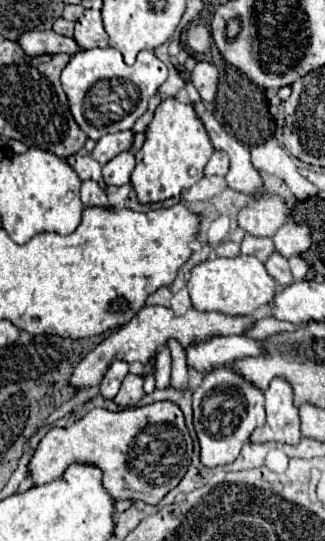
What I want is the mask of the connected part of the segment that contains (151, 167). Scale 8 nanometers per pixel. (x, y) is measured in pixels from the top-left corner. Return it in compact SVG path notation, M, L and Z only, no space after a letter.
M163 100L155 110L155 118L147 128L147 140L135 154L135 168L131 172L131 186L137 192L139 204L163 202L167 198L179 196L183 190L191 188L203 178L203 168L213 154L213 144L201 126L191 104L181 104L179 100Z

